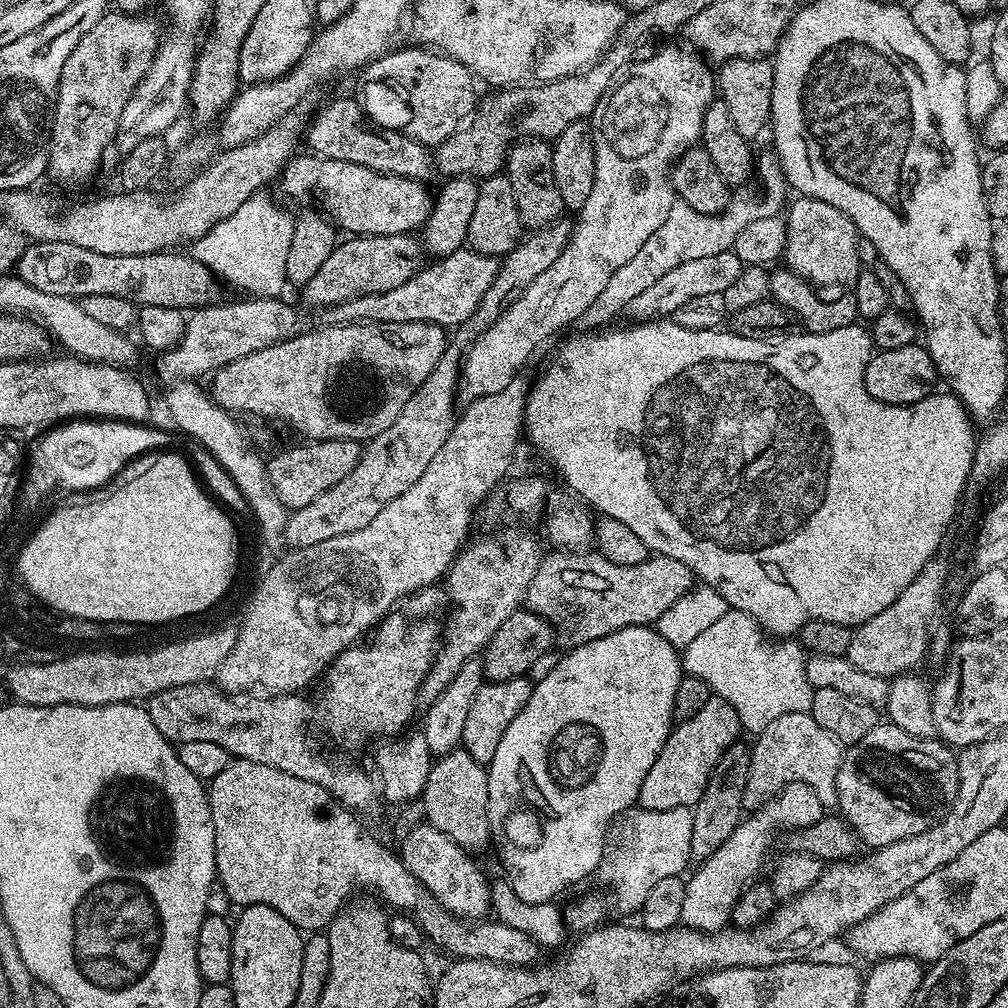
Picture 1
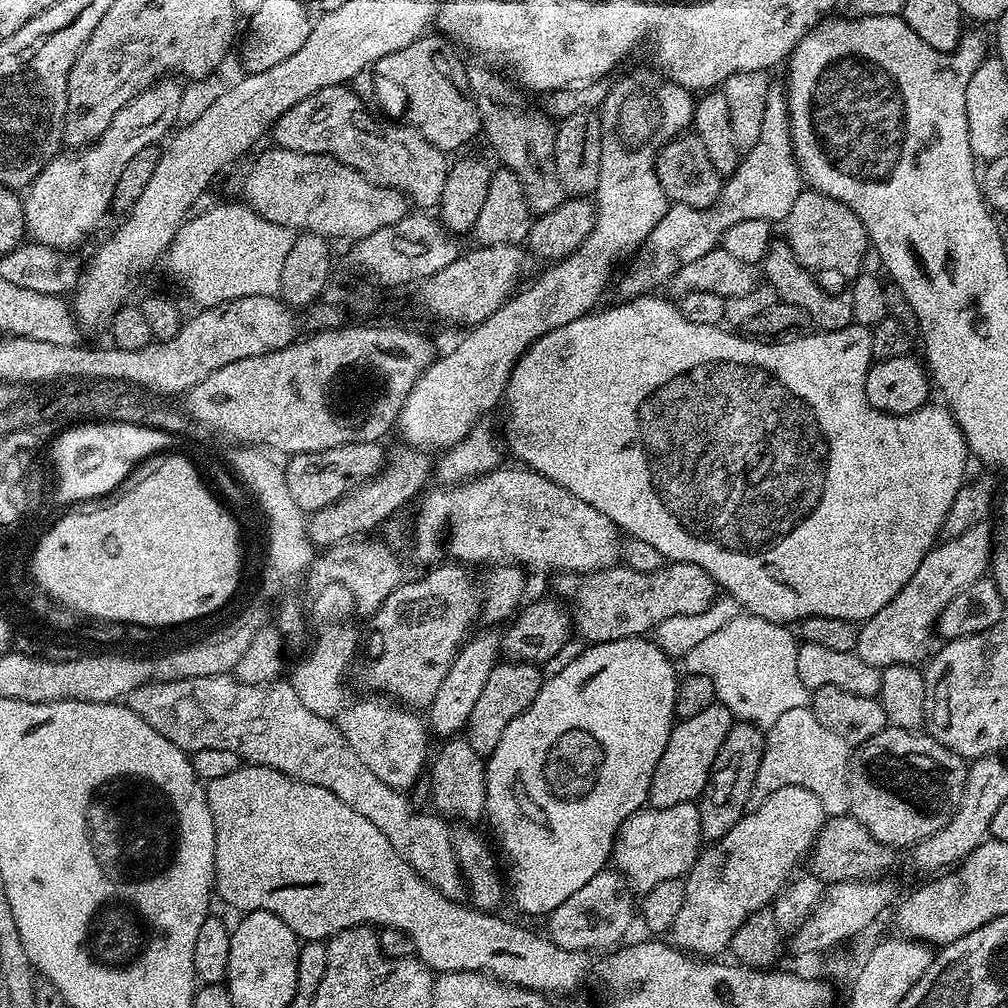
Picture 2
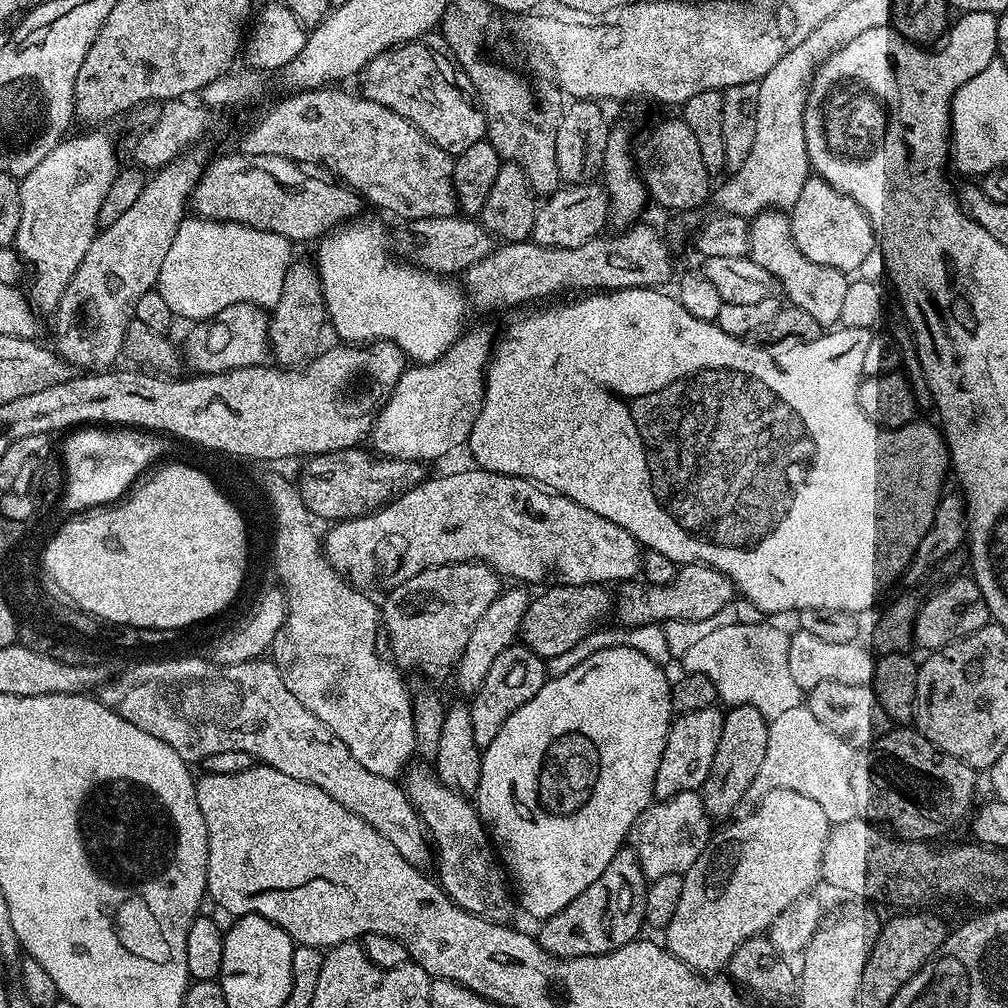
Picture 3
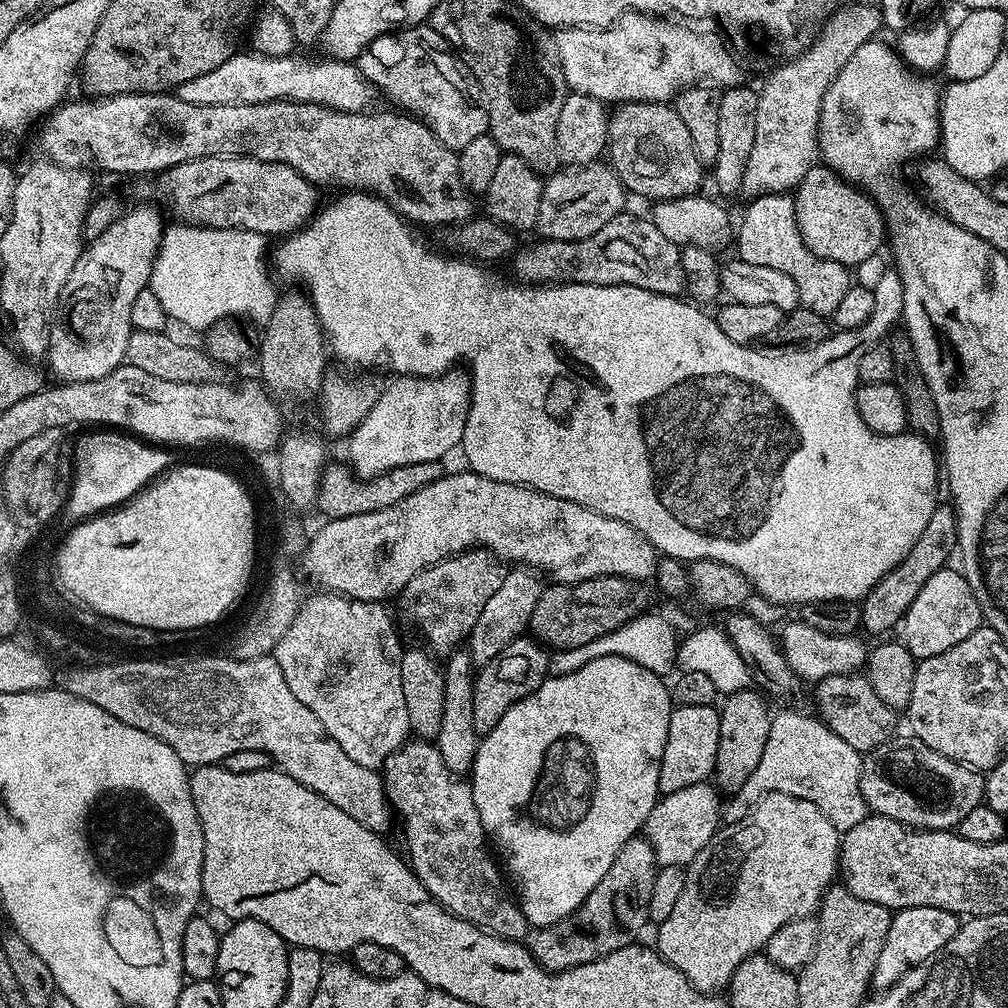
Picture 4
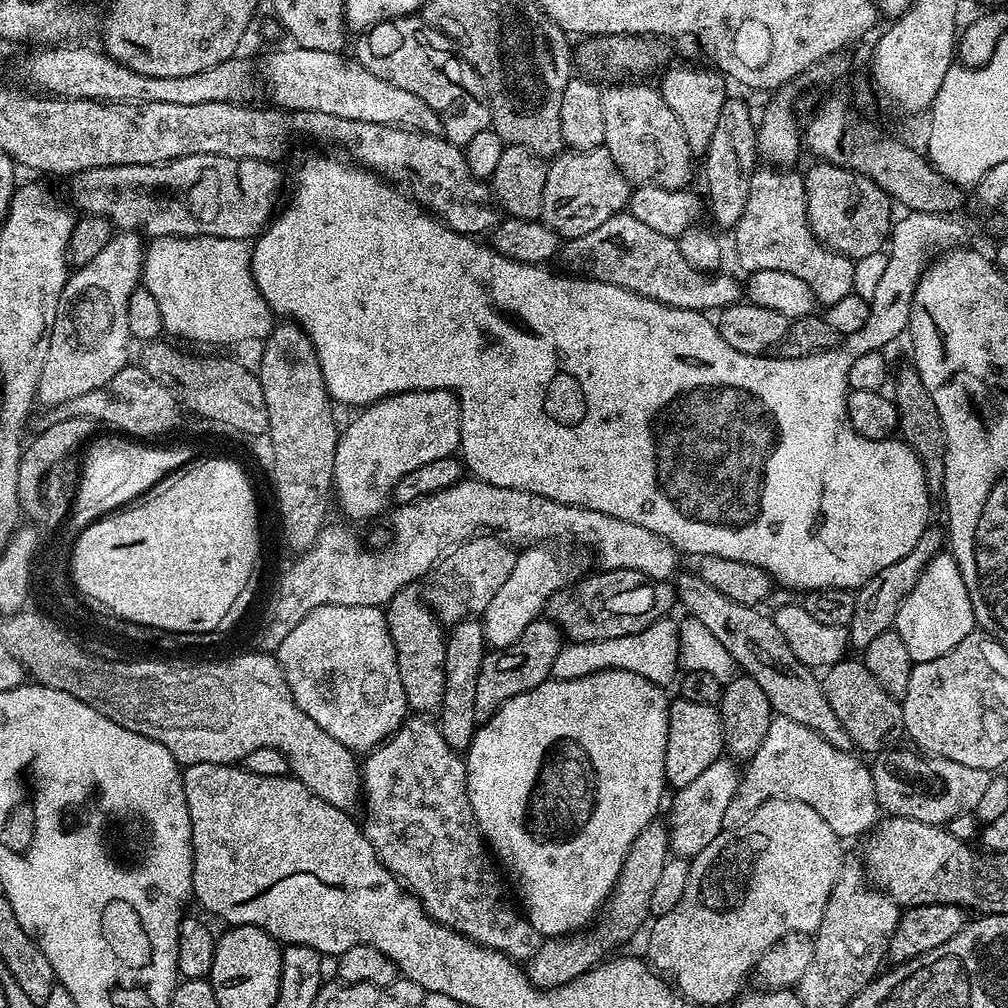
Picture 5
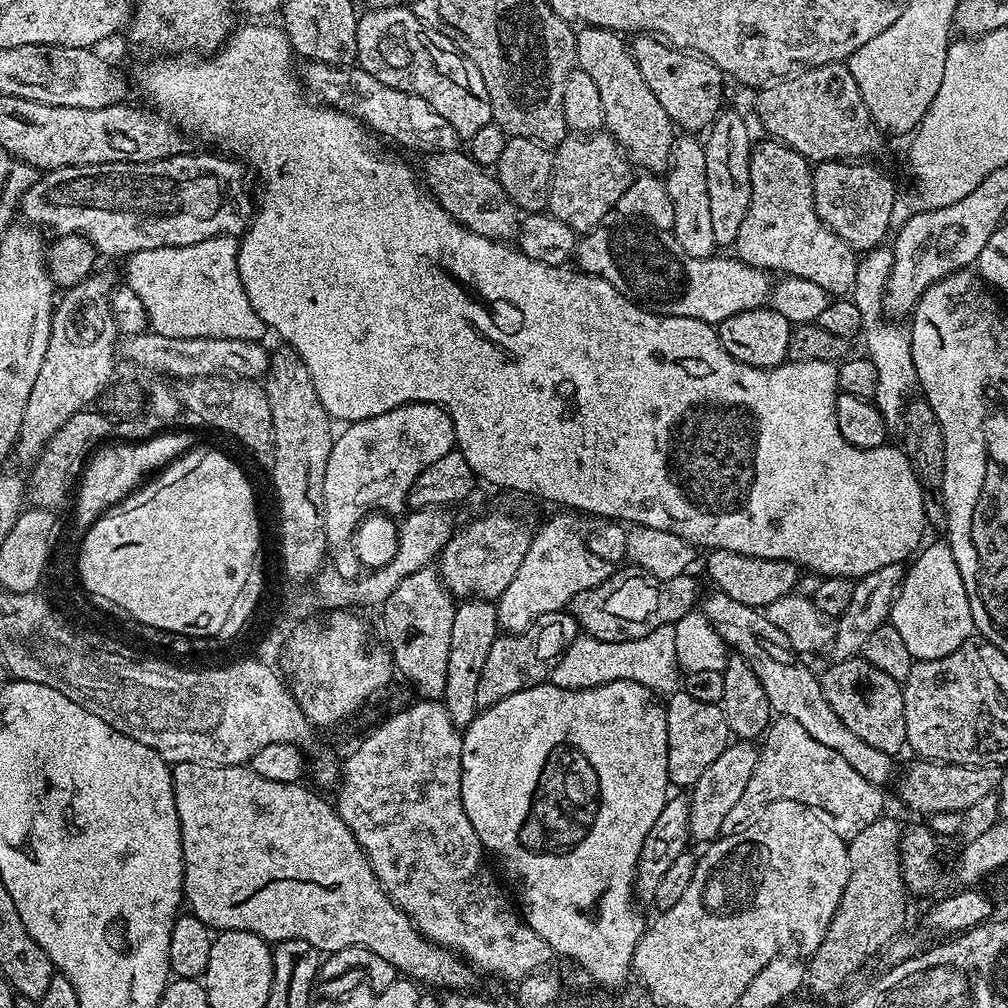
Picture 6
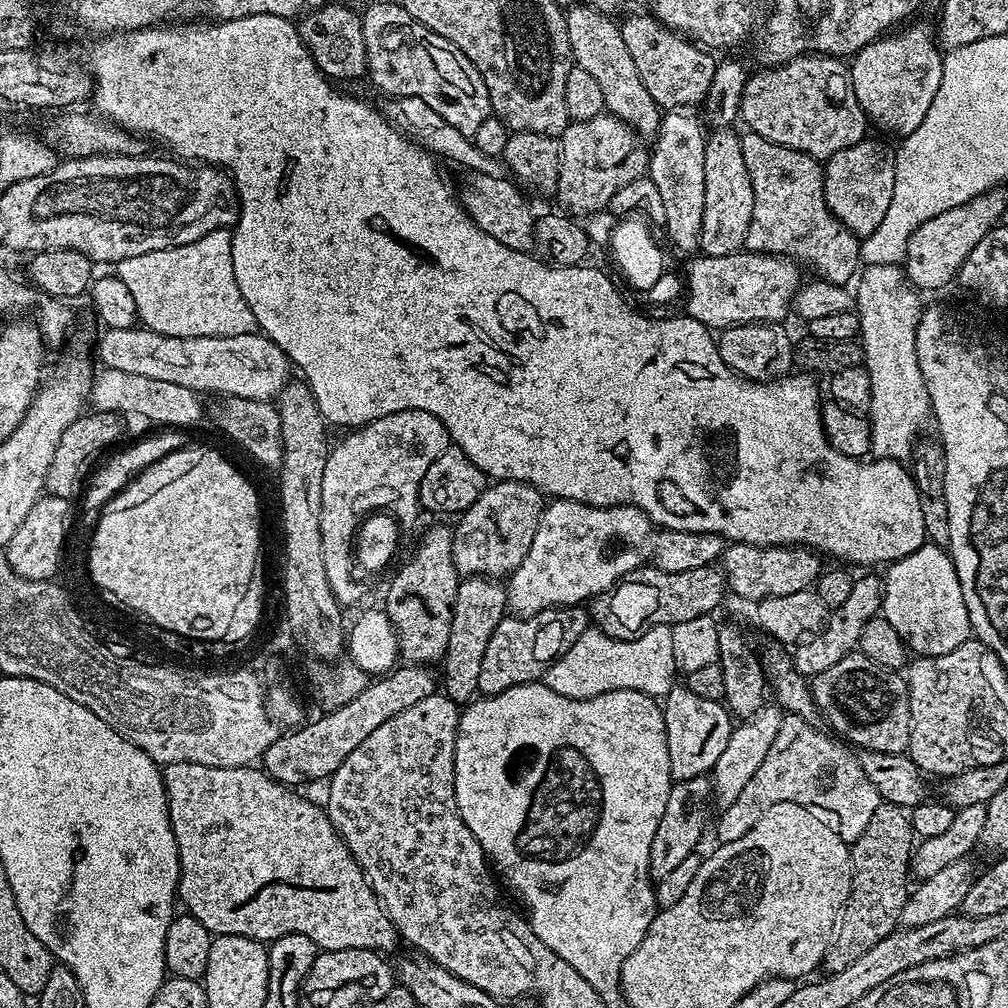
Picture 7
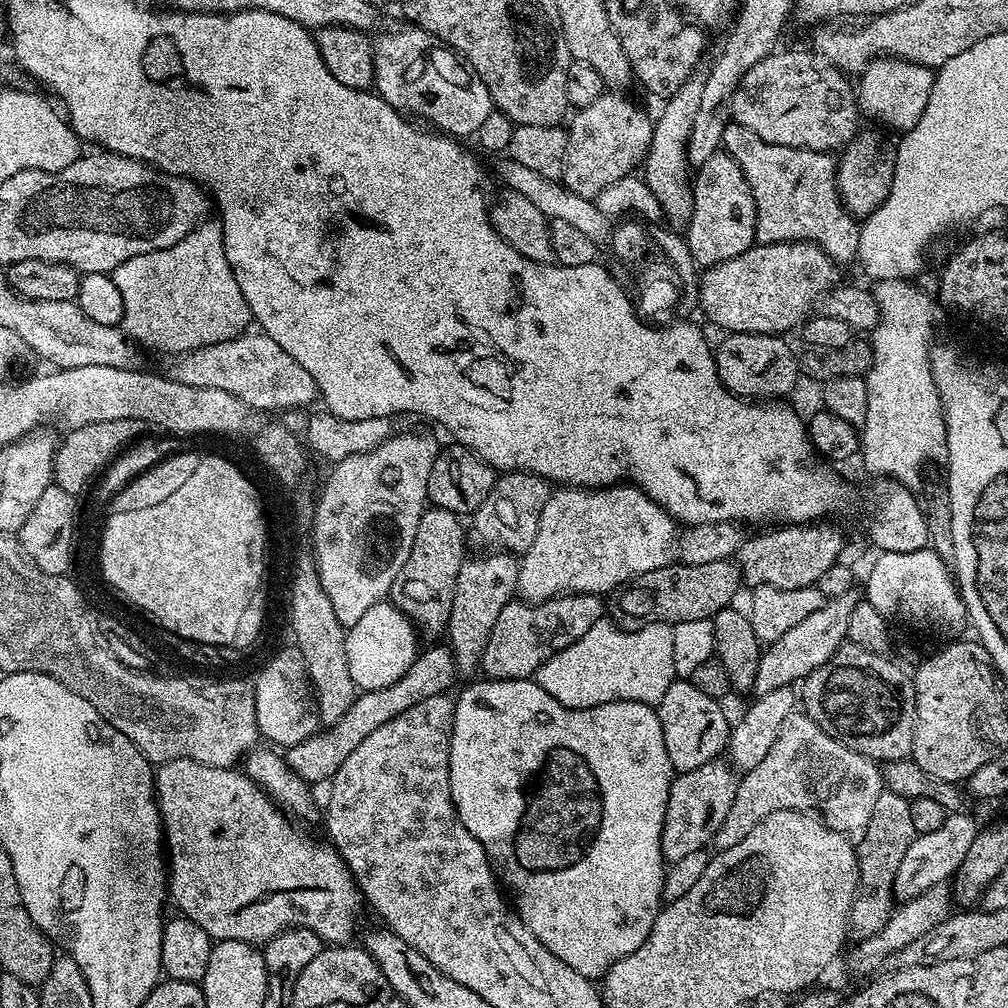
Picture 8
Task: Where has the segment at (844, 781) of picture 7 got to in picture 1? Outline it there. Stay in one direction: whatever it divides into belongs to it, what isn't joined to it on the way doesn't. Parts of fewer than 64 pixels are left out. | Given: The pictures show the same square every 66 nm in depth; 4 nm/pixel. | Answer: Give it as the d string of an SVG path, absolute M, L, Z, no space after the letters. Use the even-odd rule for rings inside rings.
M811 712L782 714L782 718L770 722L770 726L766 726L766 730L759 732L755 740L756 745L753 743L750 748L752 754L750 774L746 778L746 790L744 791L745 813L757 812L762 806L769 804L790 782L806 782L806 786L810 786L810 790L814 790L814 794L818 794L818 802L822 802L822 806L826 810L837 807L836 783L842 759L842 745L829 732L822 730L822 726L818 726L818 722L814 722Z

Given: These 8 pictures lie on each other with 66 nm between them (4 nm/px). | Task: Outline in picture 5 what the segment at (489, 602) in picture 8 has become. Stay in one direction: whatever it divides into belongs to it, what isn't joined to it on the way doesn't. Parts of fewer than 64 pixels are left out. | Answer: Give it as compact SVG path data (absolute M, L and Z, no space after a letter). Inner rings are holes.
M469 618L451 625L444 641L446 646L446 694L442 694L442 706L438 713L438 723L442 738L451 748L466 750L478 727L474 714L475 688L478 686L478 670L486 655L484 626L479 619Z

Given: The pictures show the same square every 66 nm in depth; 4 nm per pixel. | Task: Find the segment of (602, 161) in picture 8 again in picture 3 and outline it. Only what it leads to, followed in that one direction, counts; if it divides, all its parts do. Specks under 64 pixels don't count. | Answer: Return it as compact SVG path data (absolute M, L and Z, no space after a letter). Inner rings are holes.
M585 182L583 184L564 184L556 189L537 207L531 239L542 246L573 248L590 242L605 231L604 223L610 220L608 193L603 183Z

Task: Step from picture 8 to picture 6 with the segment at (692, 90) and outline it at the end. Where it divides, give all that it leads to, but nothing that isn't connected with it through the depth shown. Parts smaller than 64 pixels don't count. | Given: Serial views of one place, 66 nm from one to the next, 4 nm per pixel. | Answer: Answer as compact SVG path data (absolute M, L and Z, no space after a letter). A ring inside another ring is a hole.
M684 134L675 141L672 158L663 177L670 201L674 206L674 224L671 235L682 245L690 258L715 255L718 245L711 229L710 196L706 185L706 158L703 143L695 135Z

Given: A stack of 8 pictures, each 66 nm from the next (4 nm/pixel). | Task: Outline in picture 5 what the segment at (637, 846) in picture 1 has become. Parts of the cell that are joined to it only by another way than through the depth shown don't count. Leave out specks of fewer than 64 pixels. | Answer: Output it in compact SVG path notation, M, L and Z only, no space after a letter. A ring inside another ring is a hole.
M721 758L714 761L694 782L690 782L675 793L672 800L672 809L668 812L668 846L677 857L691 858L697 856L718 834L724 831L722 817L726 814L726 806L730 806L730 798L740 785L741 769L731 759Z

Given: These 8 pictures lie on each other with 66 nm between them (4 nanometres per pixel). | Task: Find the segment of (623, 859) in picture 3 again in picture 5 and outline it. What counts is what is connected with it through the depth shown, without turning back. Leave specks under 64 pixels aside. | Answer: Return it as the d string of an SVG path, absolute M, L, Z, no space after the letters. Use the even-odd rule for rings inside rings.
M653 822L634 838L632 848L626 854L622 870L616 879L616 885L604 901L594 923L579 934L553 936L545 939L532 953L526 964L530 982L536 988L557 988L590 969L595 968L609 955L611 948L624 944L640 927L645 927L650 916L650 898L652 891L662 875L662 866L669 859L668 825L664 822Z

